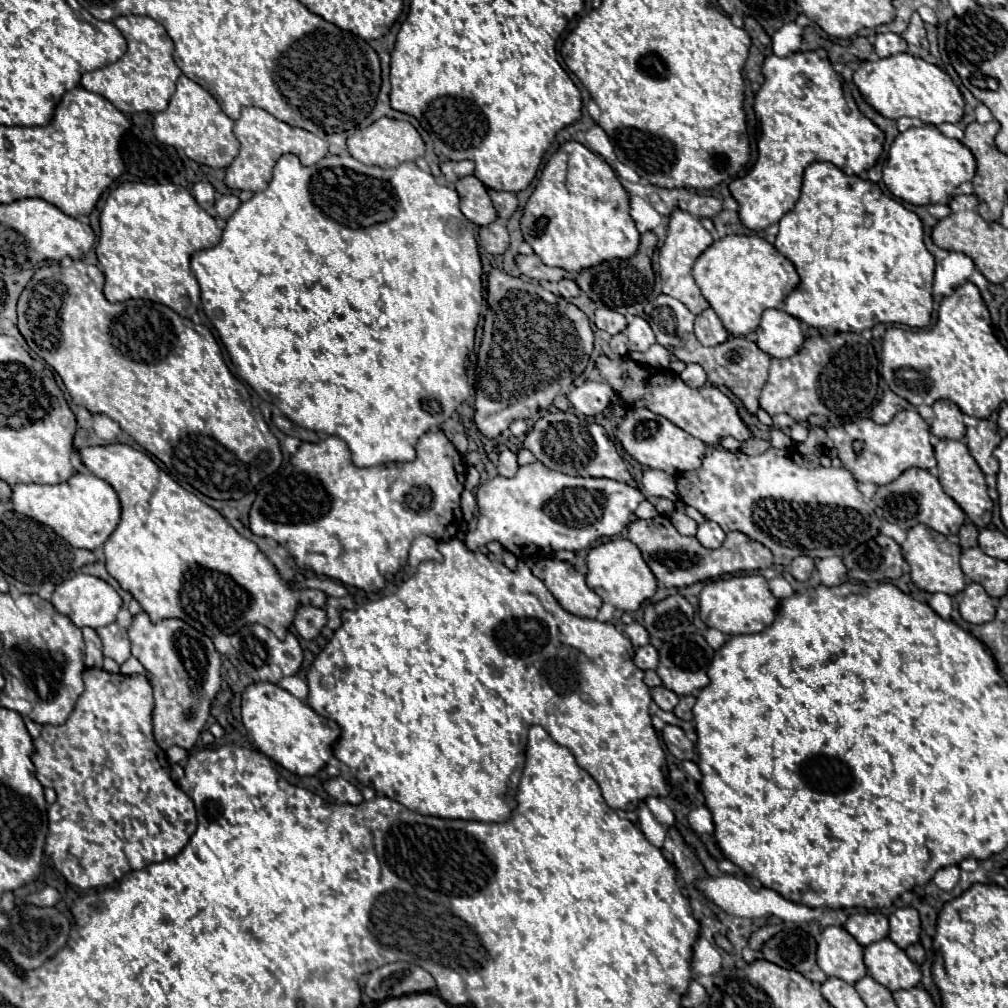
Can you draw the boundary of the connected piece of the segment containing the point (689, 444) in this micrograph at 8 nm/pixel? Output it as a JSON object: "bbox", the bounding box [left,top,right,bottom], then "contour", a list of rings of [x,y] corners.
{"bbox":[617,408,705,474],"contour":[[[629,408],[627,414],[621,420],[621,432],[617,428],[617,438],[621,440],[625,452],[635,458],[645,468],[657,468],[665,470],[669,474],[679,474],[687,470],[695,470],[701,466],[705,444],[701,444],[697,438],[669,422],[665,416],[653,414],[647,408]]]}

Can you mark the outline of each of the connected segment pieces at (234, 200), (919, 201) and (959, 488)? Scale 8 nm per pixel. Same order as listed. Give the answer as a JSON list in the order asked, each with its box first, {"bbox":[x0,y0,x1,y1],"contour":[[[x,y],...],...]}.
[{"bbox":[215,194,241,218],"contour":[[[229,194],[229,196],[219,196],[217,198],[217,202],[215,202],[215,208],[217,208],[217,214],[219,214],[219,218],[229,218],[229,214],[233,214],[233,210],[237,210],[237,206],[241,204],[241,200],[237,198],[237,196],[233,196],[233,194]]]},{"bbox":[883,126,977,206],"contour":[[[911,126],[907,132],[901,132],[889,148],[887,162],[883,166],[883,182],[889,192],[909,204],[929,206],[929,204],[947,204],[953,198],[953,192],[959,184],[971,182],[977,172],[977,162],[967,146],[955,138],[947,138],[935,126]]]},{"bbox":[935,440,993,528],"contour":[[[937,440],[935,442],[935,456],[937,456],[937,468],[939,468],[939,482],[943,484],[945,492],[963,508],[963,512],[969,516],[969,520],[979,528],[987,528],[991,524],[991,512],[993,502],[987,494],[985,474],[981,472],[979,464],[971,456],[965,442],[959,440]]]}]

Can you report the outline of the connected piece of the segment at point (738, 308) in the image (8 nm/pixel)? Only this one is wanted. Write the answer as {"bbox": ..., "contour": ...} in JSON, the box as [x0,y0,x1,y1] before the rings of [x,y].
{"bbox":[693,234,801,336],"contour":[[[757,234],[725,236],[715,240],[695,262],[693,278],[733,336],[755,332],[767,308],[781,308],[801,278],[791,260]]]}

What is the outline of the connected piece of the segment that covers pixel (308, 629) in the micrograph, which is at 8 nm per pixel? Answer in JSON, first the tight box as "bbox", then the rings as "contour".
{"bbox":[295,606,327,640],"contour":[[[301,606],[297,610],[297,616],[295,616],[295,630],[301,638],[305,640],[313,640],[319,636],[321,628],[325,626],[327,622],[327,614],[325,610],[321,608],[315,608],[315,606]]]}

